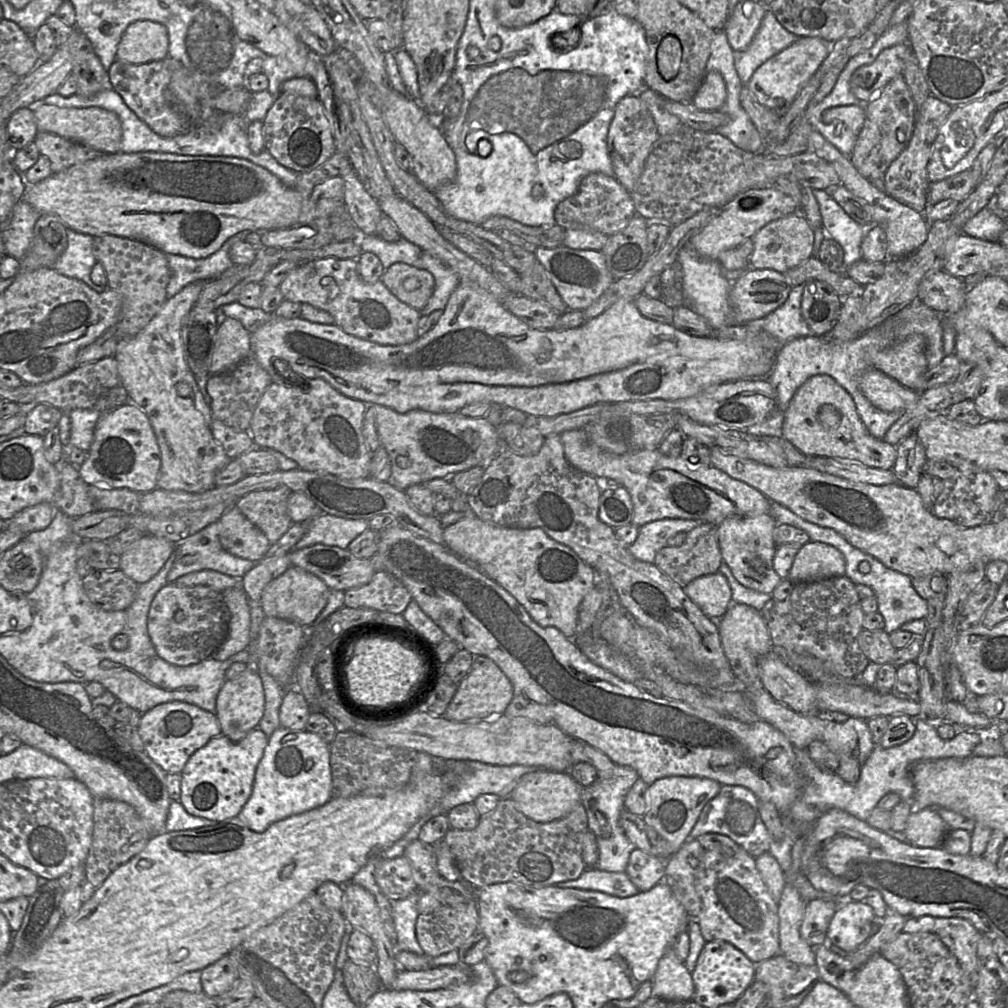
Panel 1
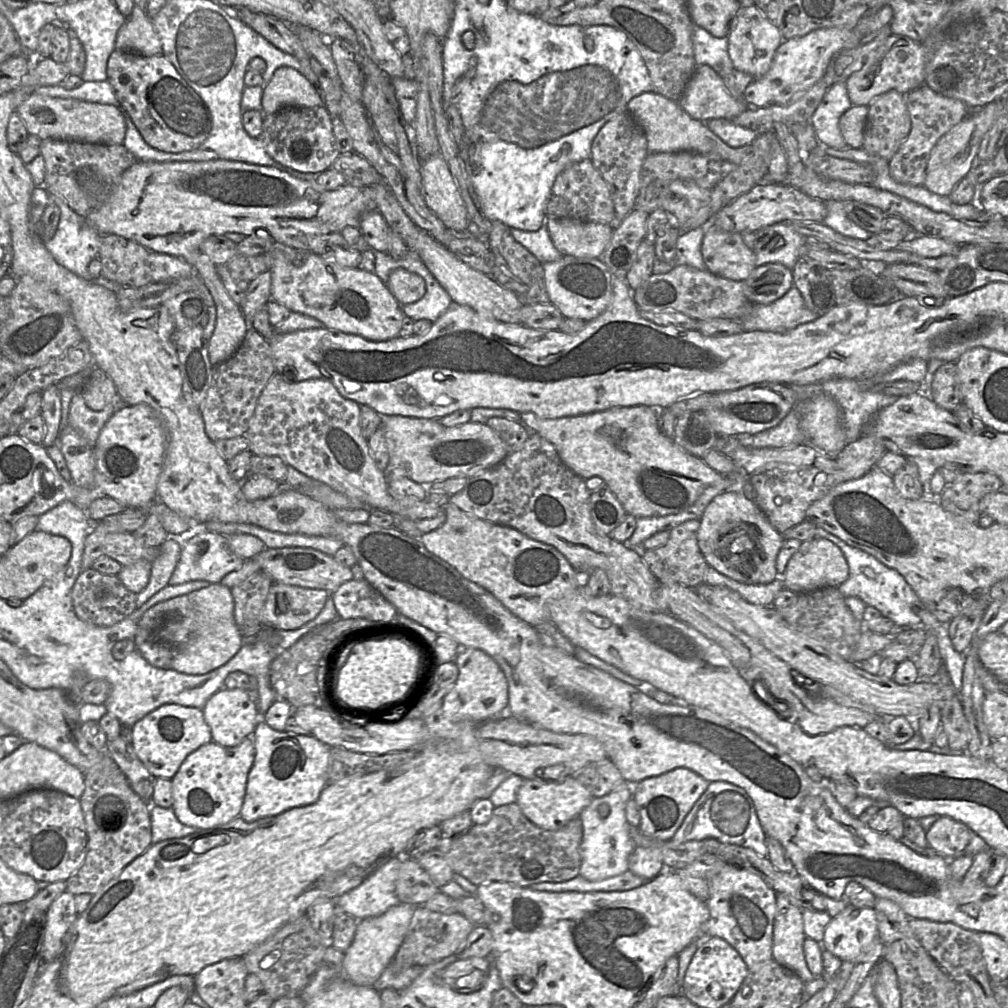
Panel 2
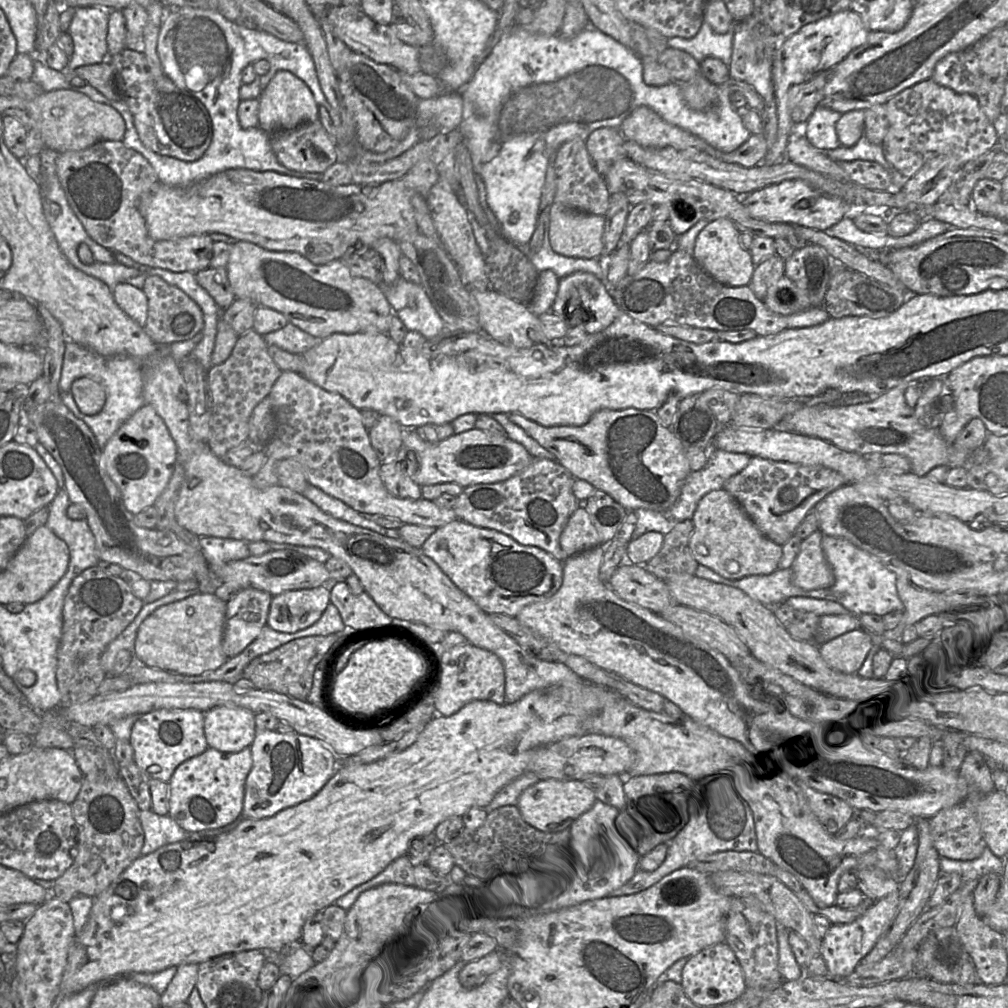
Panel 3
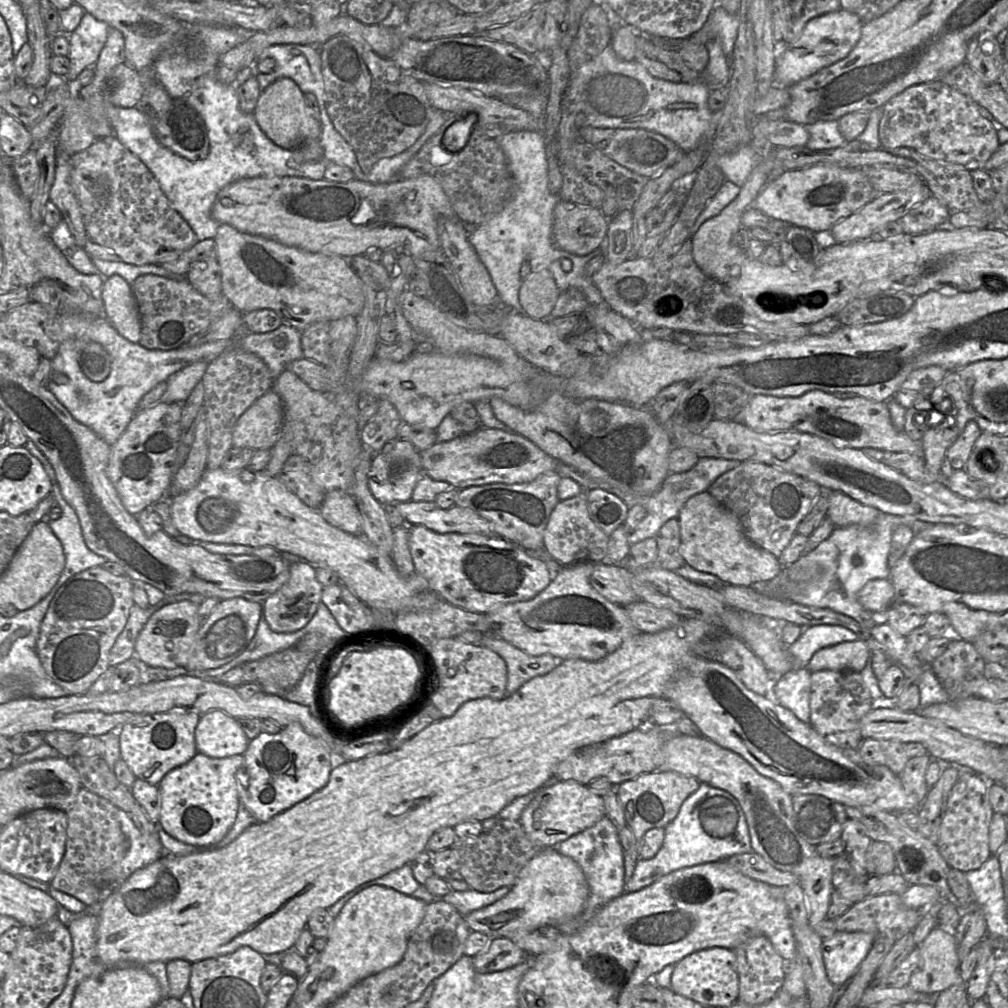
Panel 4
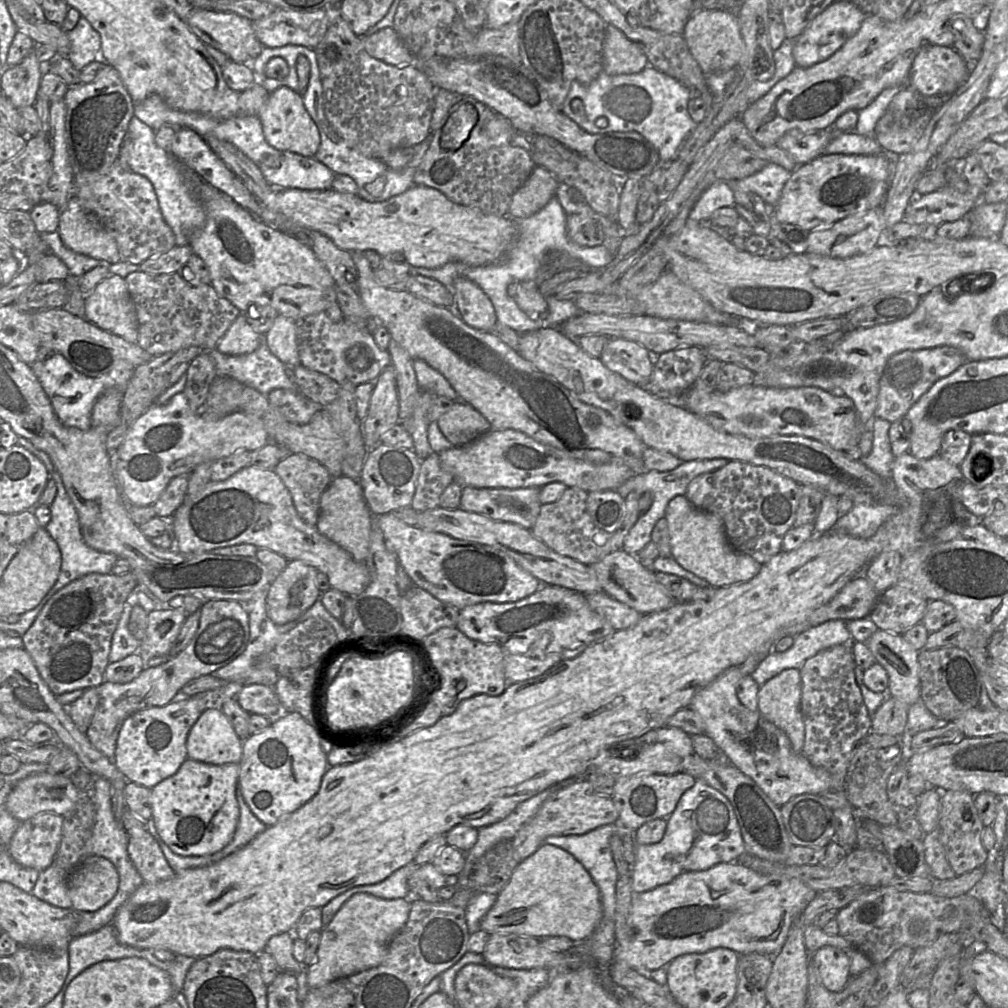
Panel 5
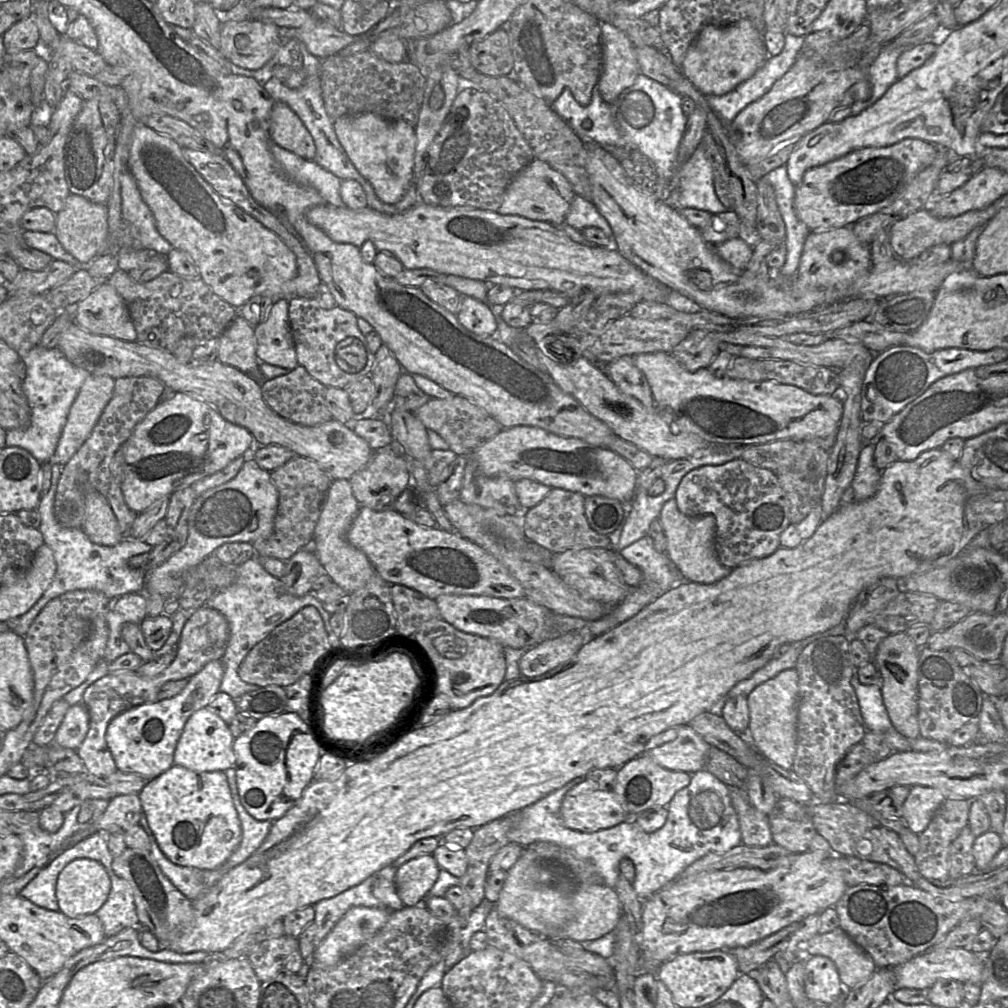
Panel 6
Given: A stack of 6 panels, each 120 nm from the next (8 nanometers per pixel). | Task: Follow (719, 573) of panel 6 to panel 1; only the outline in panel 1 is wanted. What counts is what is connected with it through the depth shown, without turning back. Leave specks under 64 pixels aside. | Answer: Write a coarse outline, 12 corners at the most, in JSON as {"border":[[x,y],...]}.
{"border":[[767,513],[717,525],[723,562],[747,588],[771,595],[776,525]]}

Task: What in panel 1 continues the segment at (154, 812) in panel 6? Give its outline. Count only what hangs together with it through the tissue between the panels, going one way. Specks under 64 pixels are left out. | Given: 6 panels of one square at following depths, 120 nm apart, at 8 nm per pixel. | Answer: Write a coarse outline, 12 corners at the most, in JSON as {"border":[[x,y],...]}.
{"border":[[220,734],[181,772],[193,816],[236,817],[251,795],[268,737]]}

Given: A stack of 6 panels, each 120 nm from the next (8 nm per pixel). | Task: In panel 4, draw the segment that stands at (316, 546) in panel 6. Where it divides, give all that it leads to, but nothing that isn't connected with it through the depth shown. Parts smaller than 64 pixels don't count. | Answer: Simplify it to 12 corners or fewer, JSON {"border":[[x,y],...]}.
{"border":[[347,490],[326,492],[318,511],[331,526],[362,535],[362,517]]}

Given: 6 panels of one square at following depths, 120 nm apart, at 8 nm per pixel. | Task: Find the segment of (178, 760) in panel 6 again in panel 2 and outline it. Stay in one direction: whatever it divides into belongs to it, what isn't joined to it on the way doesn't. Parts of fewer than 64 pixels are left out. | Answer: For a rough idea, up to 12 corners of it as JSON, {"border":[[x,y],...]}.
{"border":[[220,689],[202,710],[212,741],[237,746],[258,723],[253,696]]}

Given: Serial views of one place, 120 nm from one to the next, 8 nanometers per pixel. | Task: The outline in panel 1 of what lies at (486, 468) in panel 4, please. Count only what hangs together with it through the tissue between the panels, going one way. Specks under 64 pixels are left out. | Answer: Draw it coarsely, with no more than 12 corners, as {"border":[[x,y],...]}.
{"border":[[372,404],[389,483],[485,466],[500,452],[485,417]]}

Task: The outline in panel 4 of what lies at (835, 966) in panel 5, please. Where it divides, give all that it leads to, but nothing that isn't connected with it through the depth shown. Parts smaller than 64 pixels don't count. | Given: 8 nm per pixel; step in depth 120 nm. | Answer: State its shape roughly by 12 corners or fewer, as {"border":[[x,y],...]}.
{"border":[[836,931],[822,942],[826,975],[841,986],[876,936]]}

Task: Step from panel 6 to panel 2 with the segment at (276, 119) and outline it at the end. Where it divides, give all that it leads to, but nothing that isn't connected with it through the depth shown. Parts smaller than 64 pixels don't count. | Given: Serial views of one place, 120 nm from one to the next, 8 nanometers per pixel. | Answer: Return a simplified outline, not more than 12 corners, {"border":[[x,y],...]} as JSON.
{"border":[[279,67],[264,88],[261,111],[318,107],[322,100],[299,71]]}

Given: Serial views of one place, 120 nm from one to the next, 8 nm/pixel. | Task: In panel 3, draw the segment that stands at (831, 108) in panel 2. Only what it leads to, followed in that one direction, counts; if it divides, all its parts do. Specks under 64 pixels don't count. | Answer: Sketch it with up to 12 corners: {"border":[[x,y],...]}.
{"border":[[818,105],[800,125],[807,140],[828,151],[841,144],[841,113]]}

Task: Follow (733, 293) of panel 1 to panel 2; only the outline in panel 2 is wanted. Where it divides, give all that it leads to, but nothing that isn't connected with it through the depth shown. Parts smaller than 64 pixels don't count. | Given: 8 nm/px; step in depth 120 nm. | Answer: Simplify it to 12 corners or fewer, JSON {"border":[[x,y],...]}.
{"border":[[755,267],[744,282],[752,304],[770,304],[793,287],[791,269]]}

